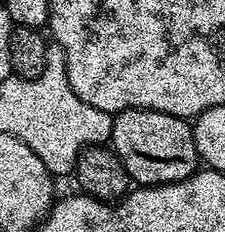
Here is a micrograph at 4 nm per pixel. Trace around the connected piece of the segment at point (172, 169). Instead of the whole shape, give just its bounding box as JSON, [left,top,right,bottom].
[109,109,201,185]

